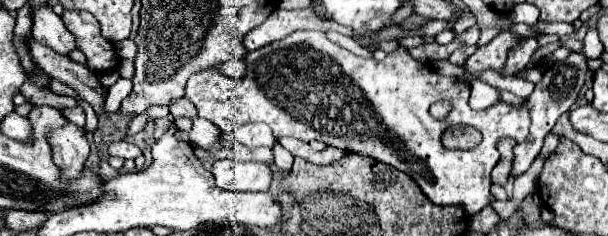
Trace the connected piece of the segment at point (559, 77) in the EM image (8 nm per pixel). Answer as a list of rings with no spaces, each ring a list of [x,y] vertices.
[[[572,53],[566,61],[554,65],[552,69],[546,71],[544,79],[536,85],[536,89],[532,91],[532,95],[530,95],[528,101],[526,101],[526,107],[528,107],[530,117],[532,117],[530,135],[528,135],[526,141],[522,141],[522,143],[518,143],[518,145],[514,147],[514,165],[512,165],[510,177],[516,179],[516,177],[520,177],[522,173],[526,173],[526,171],[530,169],[532,161],[538,157],[538,153],[540,153],[540,149],[542,149],[542,143],[544,143],[546,133],[552,131],[552,127],[556,125],[558,117],[560,117],[562,113],[566,113],[566,111],[572,107],[572,103],[578,99],[578,93],[580,93],[580,89],[582,89],[582,85],[584,85],[586,75],[588,75],[586,57],[582,57],[580,53]]]

